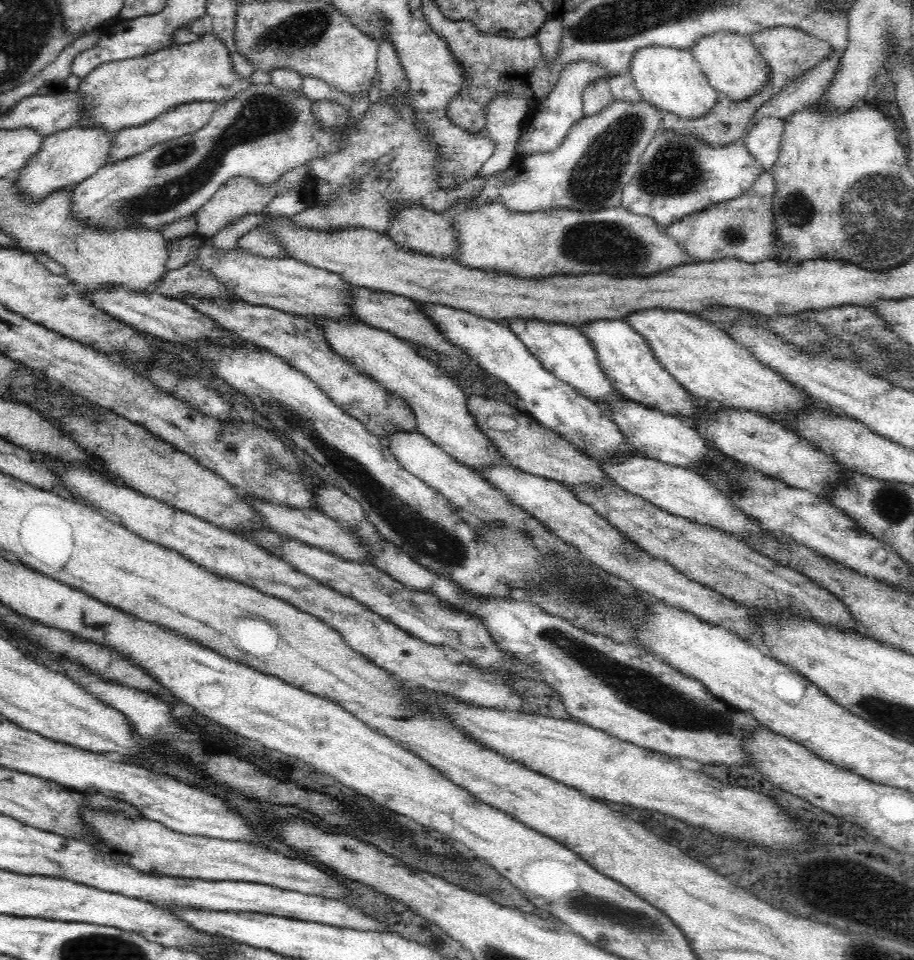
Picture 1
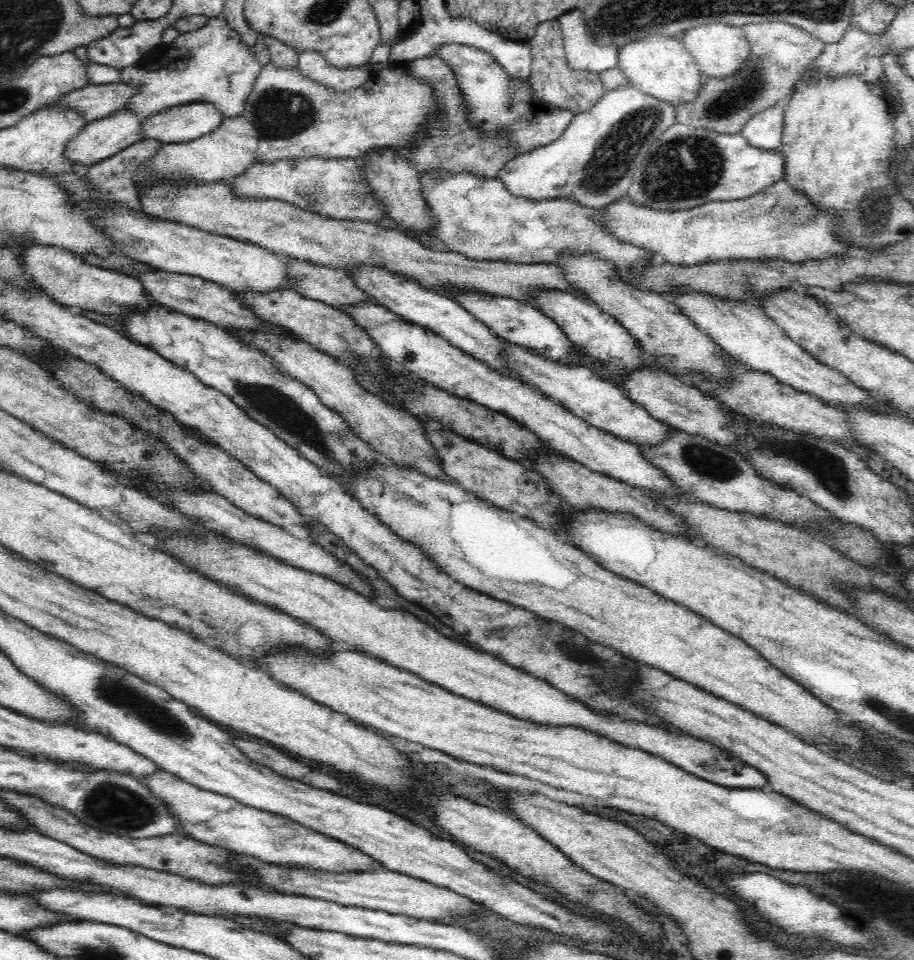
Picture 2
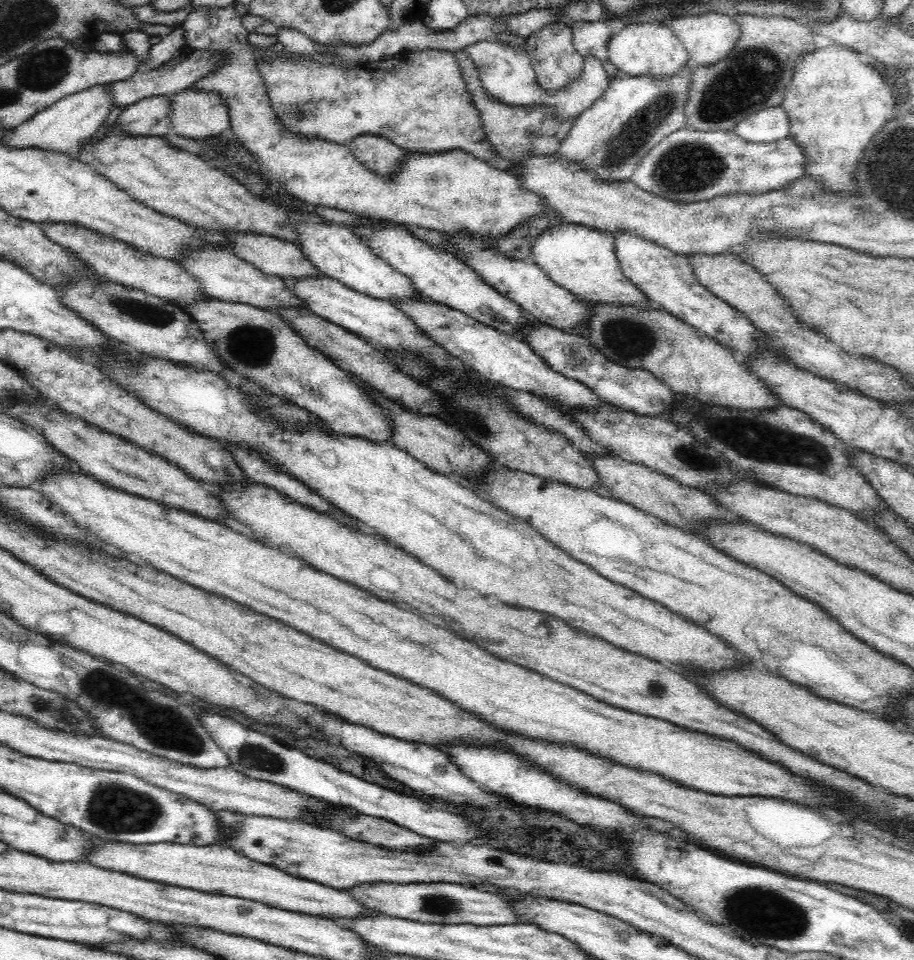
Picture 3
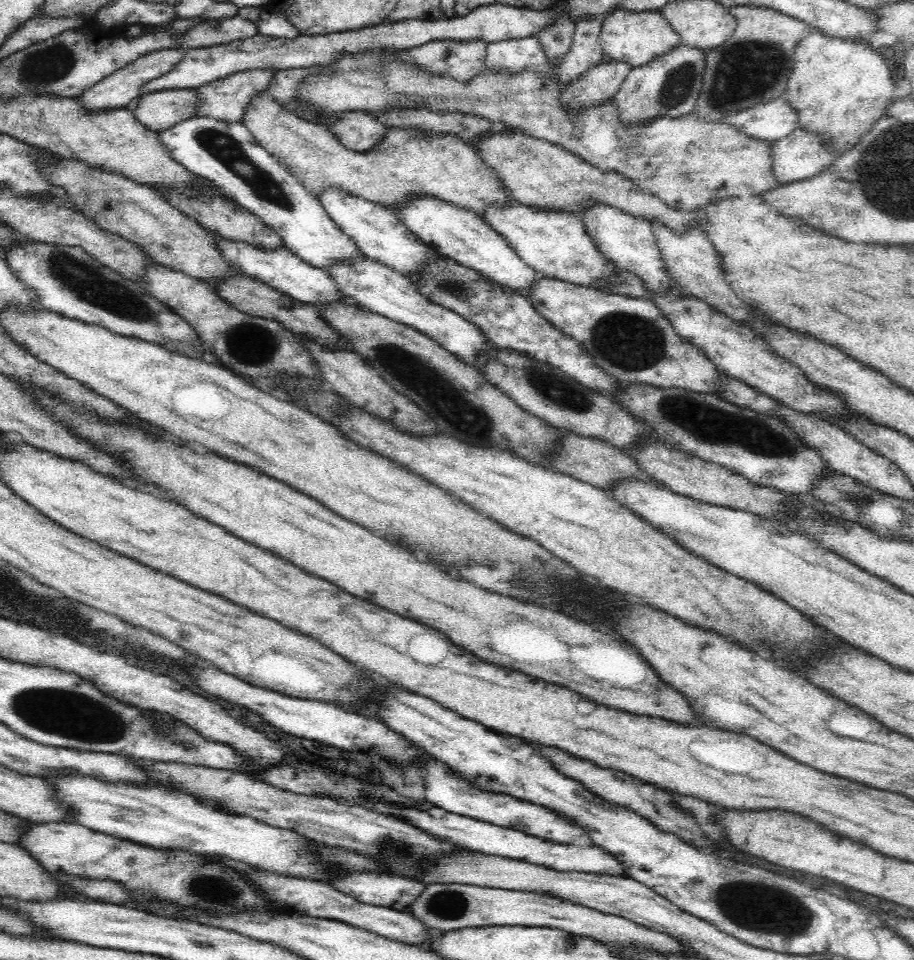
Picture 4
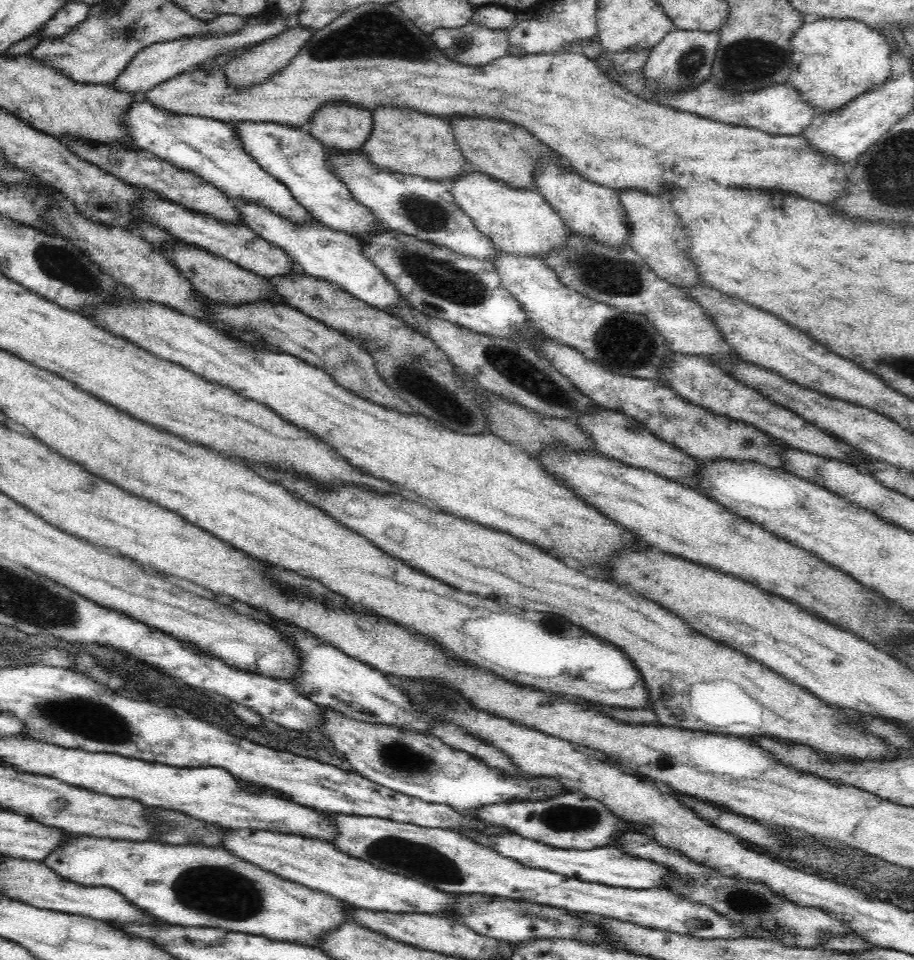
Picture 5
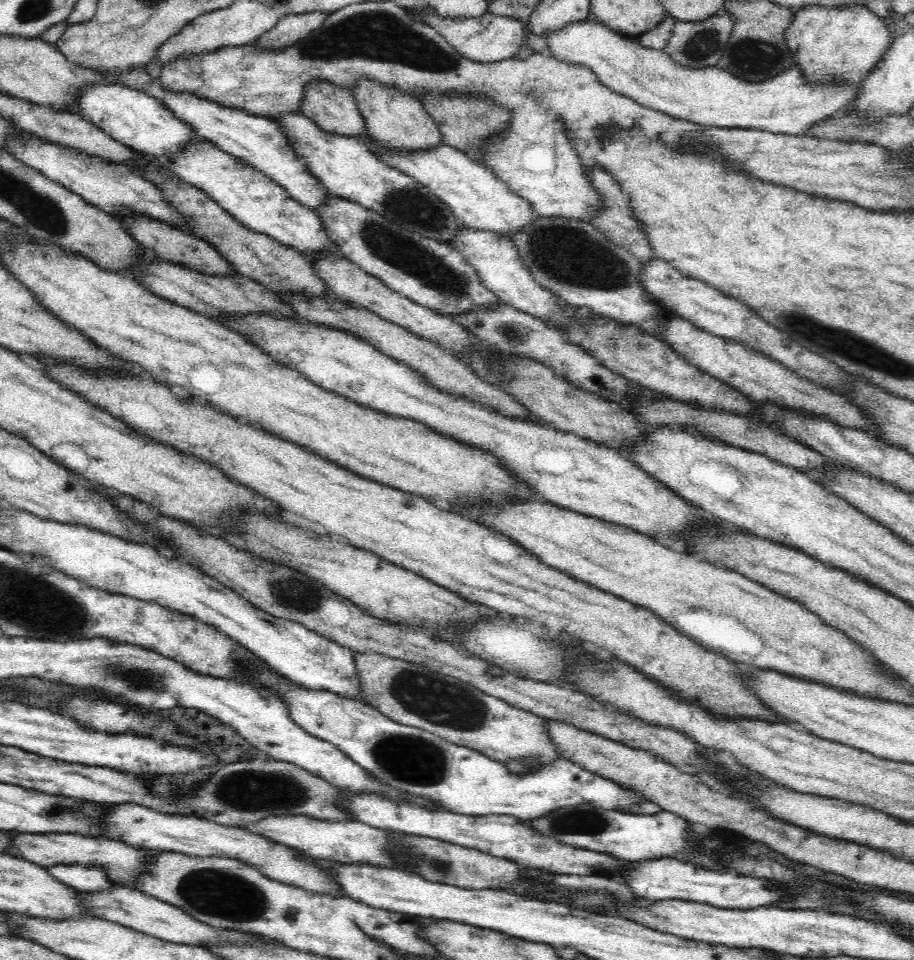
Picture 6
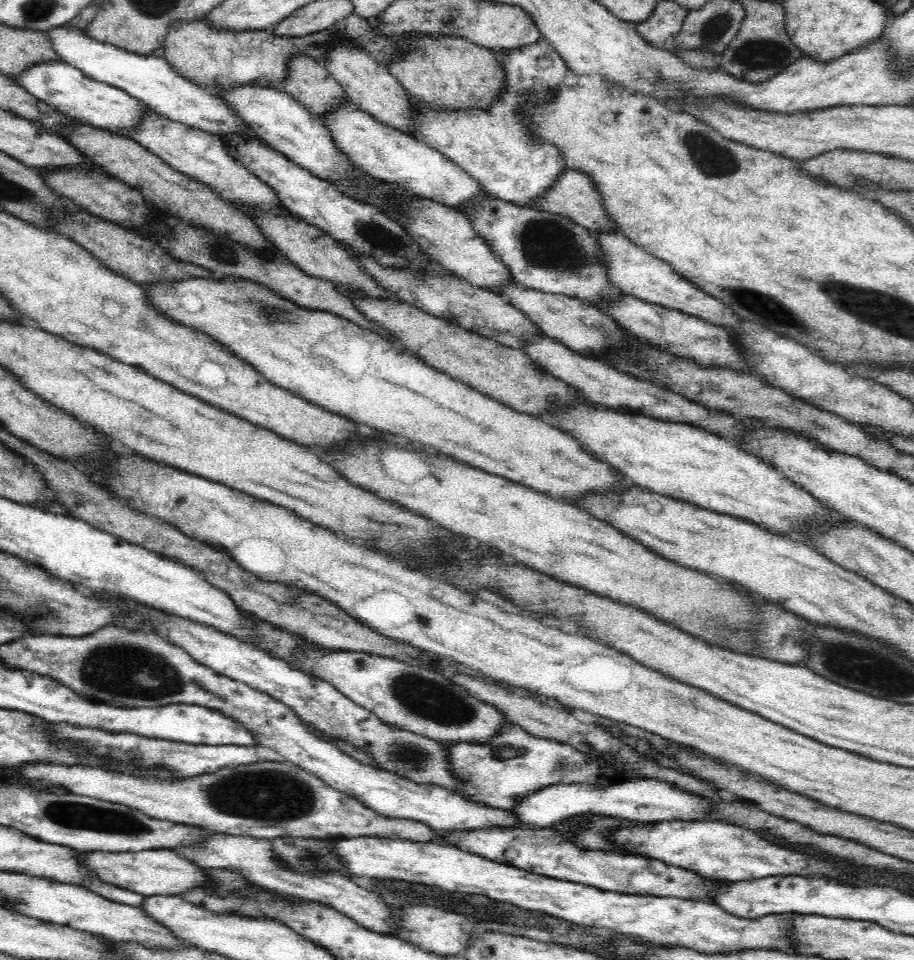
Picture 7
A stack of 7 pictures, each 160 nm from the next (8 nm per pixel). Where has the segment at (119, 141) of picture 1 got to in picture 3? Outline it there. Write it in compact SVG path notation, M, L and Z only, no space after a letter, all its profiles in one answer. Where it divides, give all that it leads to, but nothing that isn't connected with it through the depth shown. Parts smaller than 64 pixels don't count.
M195 88L171 95L172 130L190 139L206 139L230 129L230 111L217 92Z

